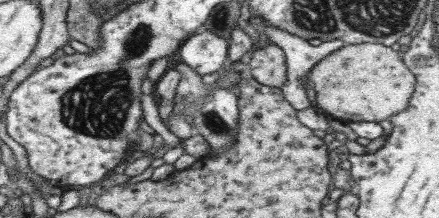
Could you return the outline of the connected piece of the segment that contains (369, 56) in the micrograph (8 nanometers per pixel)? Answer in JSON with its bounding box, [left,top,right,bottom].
[309,43,415,122]

